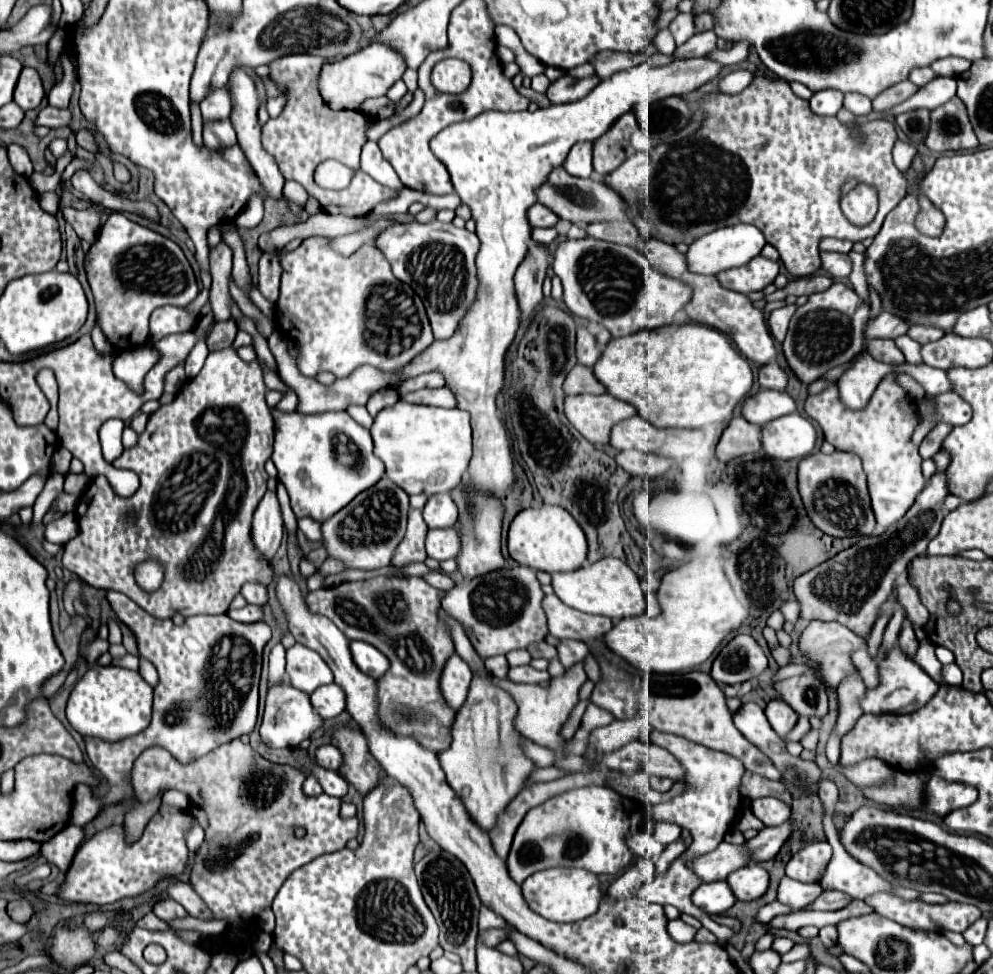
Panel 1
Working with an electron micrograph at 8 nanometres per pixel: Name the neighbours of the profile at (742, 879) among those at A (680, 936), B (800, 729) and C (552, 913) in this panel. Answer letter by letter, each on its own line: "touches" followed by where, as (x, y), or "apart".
A: apart
B: apart
C: apart

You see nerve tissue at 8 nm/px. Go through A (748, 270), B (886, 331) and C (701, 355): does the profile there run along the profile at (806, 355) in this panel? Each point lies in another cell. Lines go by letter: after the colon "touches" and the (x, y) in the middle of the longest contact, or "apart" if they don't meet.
A: apart
B: touches (865, 328)
C: apart

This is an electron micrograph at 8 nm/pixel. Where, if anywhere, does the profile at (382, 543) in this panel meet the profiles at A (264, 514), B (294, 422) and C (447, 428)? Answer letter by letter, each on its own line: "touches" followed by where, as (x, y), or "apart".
A: apart
B: touches (351, 500)
C: touches (396, 484)

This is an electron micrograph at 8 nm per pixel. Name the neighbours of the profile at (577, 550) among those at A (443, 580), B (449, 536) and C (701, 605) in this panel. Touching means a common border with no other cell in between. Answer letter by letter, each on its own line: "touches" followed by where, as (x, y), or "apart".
A: apart
B: apart
C: apart

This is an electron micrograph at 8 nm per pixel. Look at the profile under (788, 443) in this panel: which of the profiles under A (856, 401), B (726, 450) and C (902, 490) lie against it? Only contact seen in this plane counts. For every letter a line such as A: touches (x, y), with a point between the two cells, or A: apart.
A: apart
B: touches (759, 437)
C: touches (811, 421)

